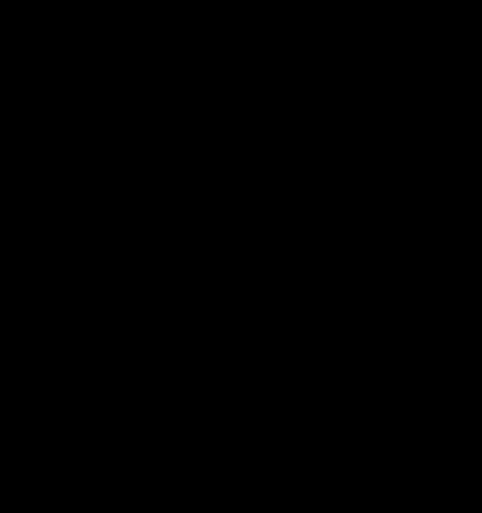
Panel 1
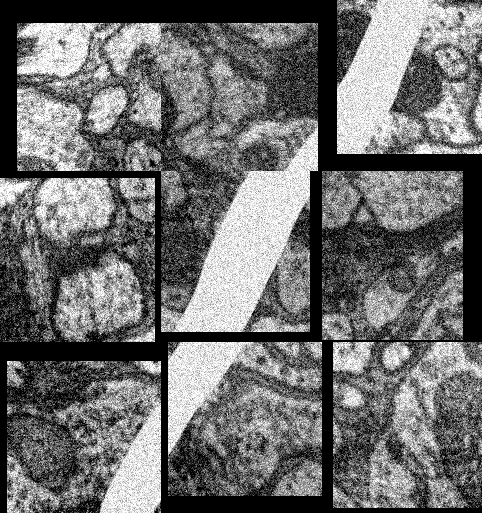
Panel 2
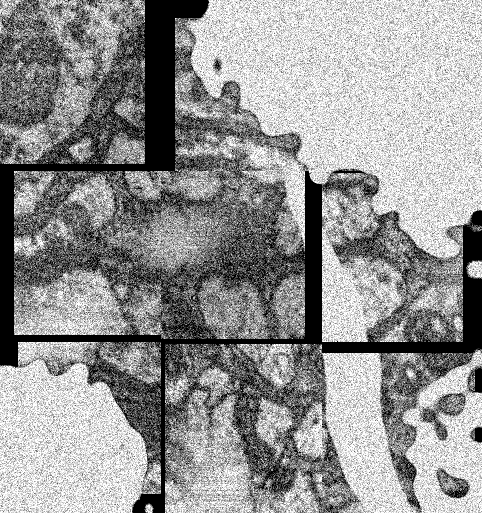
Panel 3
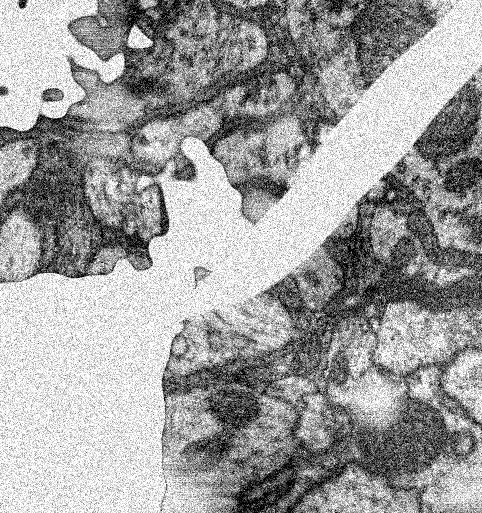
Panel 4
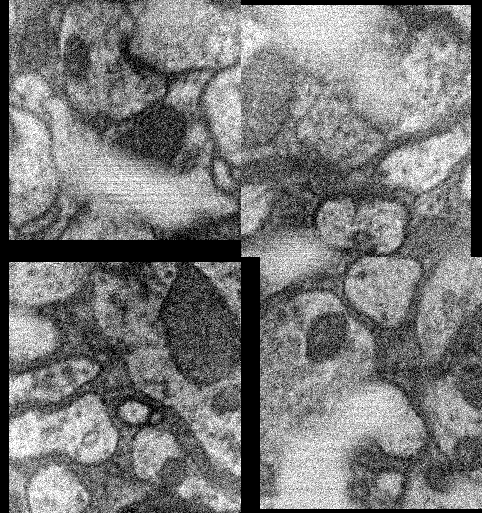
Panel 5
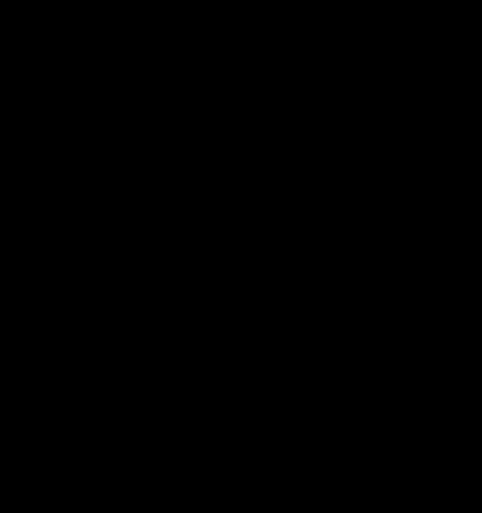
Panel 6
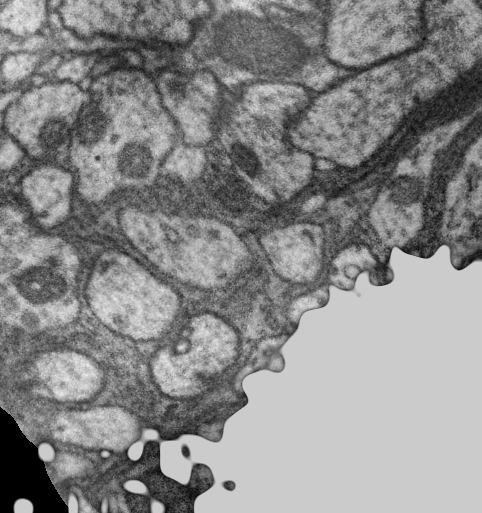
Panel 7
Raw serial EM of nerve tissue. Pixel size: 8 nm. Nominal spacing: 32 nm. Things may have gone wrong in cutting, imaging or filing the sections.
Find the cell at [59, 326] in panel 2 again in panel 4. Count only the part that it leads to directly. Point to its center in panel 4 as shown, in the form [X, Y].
[114, 193]

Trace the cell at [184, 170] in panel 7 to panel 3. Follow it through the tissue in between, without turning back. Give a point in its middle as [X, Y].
[218, 381]

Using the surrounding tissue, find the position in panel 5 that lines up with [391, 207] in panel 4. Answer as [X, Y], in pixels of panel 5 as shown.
[155, 429]

